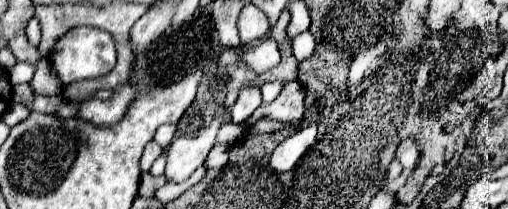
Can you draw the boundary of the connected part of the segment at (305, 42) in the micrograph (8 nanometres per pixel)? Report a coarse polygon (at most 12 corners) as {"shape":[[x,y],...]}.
{"shape":[[298,34],[292,44],[296,60],[314,52],[314,36]]}

